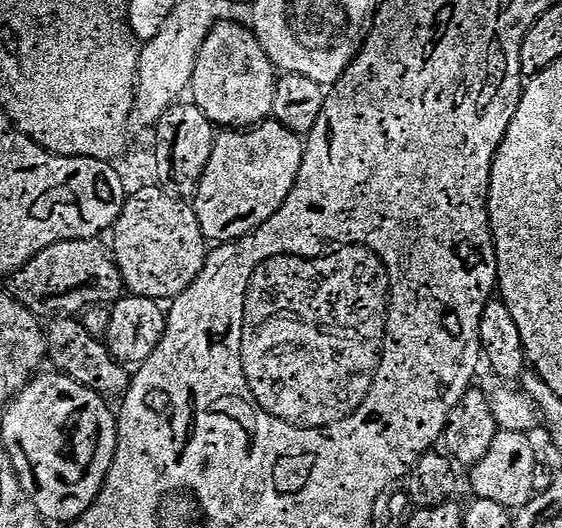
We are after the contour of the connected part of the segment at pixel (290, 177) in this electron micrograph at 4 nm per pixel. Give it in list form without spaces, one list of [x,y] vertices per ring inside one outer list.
[[[265,120],[251,128],[232,128],[217,133],[212,155],[194,195],[194,209],[205,239],[212,244],[235,242],[270,220],[270,216],[274,216],[274,212],[294,188],[303,155],[304,142],[301,135],[290,132],[290,128],[275,120]]]

